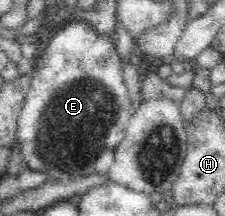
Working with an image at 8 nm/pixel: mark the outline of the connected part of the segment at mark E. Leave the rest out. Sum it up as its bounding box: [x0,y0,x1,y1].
[16,20,132,182]

